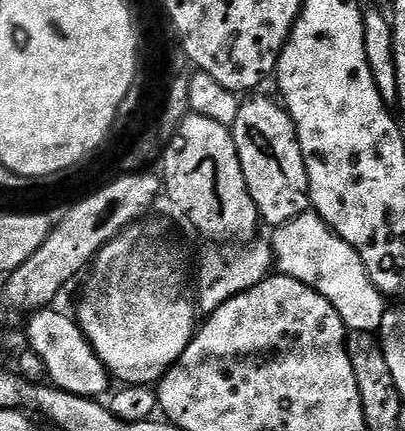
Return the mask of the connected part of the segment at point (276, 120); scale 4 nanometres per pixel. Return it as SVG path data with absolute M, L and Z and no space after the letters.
M252 94L240 102L237 121L230 129L237 145L241 173L245 173L249 197L253 197L253 205L257 205L260 220L274 229L284 227L289 221L312 210L311 186L291 114L274 98L271 100L263 94Z

